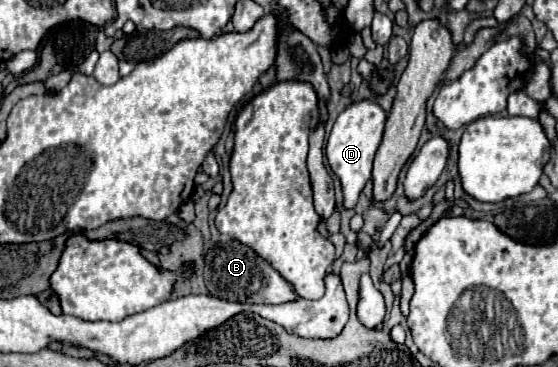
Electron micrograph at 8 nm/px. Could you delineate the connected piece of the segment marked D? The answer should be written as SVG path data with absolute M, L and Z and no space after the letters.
M363 99L363 101L351 103L349 107L345 107L339 113L339 117L331 129L331 137L327 141L327 159L329 159L333 173L341 179L343 205L347 209L355 207L359 193L363 191L365 183L371 179L373 157L375 157L375 153L381 145L381 139L383 139L385 119L387 119L387 113L383 111L383 107L377 101Z

